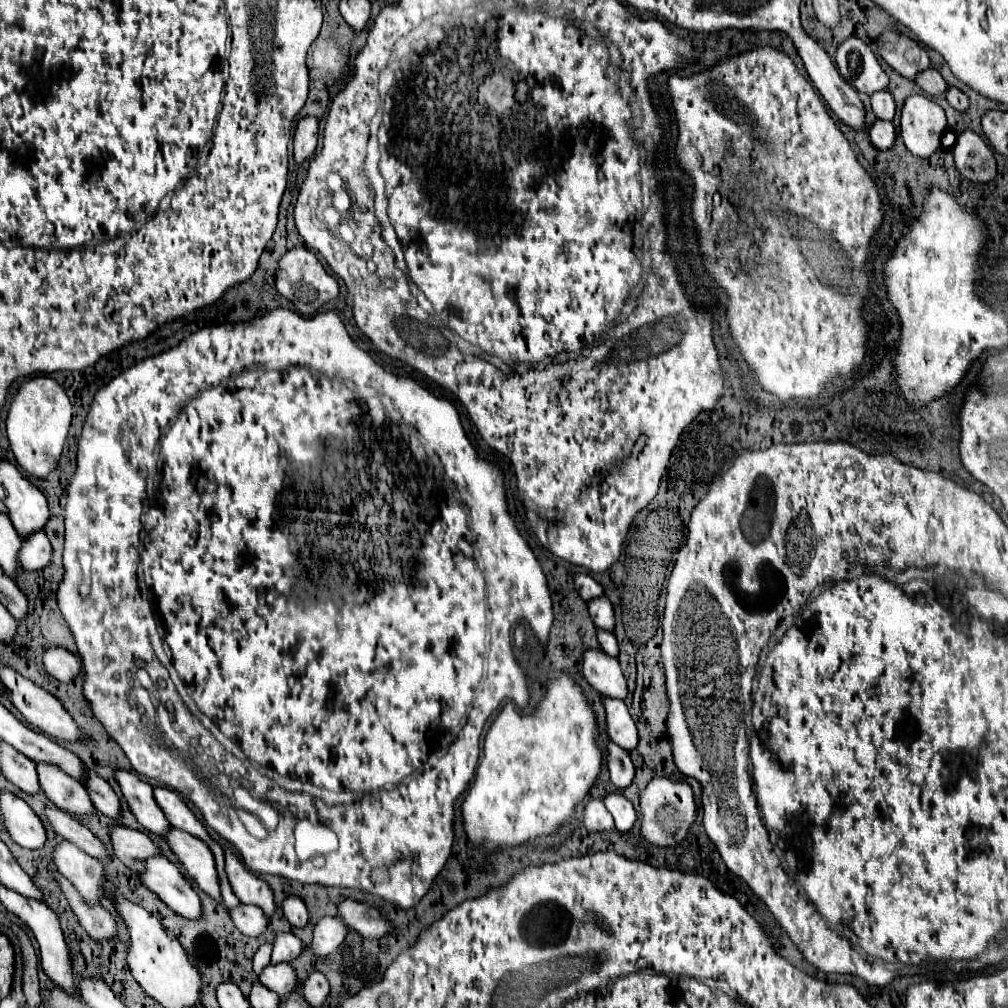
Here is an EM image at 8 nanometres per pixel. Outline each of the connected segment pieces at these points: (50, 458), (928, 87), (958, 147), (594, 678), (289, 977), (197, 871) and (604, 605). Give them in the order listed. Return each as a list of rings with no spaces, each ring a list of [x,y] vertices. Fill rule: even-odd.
[[[33,377],[21,385],[19,393],[13,397],[13,403],[9,407],[7,437],[15,453],[15,459],[25,473],[37,479],[45,479],[57,467],[71,427],[71,415],[71,401],[55,379]]]
[[[927,69],[927,71],[923,71],[921,75],[917,75],[917,85],[923,89],[923,91],[927,91],[929,95],[945,95],[945,91],[947,91],[947,81],[941,77],[941,73],[937,71],[937,69]]]
[[[963,131],[953,147],[957,171],[973,183],[989,183],[997,175],[997,161],[991,147],[975,133]]]
[[[585,651],[583,655],[583,677],[593,685],[601,695],[611,699],[625,699],[629,689],[615,657],[605,655],[603,651]]]
[[[277,963],[277,965],[265,967],[263,973],[259,975],[259,981],[261,981],[261,985],[275,991],[279,997],[293,993],[301,985],[297,971],[293,969],[291,963]]]
[[[173,829],[165,839],[169,841],[171,849],[177,853],[179,861],[185,865],[189,877],[195,879],[195,883],[207,895],[223,903],[221,889],[219,889],[219,875],[209,845],[199,837],[193,837],[191,833],[185,833],[181,829]]]
[[[597,597],[589,601],[589,613],[597,629],[613,631],[615,629],[615,617],[613,617],[613,605],[607,597]]]

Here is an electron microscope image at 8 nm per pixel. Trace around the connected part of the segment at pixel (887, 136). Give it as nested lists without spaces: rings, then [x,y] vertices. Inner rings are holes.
[[[879,119],[879,121],[875,121],[875,125],[871,125],[869,137],[877,149],[889,149],[889,147],[893,147],[897,133],[895,133],[895,127],[891,121]]]

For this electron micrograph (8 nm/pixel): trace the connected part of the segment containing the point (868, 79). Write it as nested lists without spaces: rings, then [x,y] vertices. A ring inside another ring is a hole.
[[[849,37],[837,49],[837,69],[843,79],[857,91],[873,95],[889,87],[889,75],[881,69],[869,43],[859,37]]]

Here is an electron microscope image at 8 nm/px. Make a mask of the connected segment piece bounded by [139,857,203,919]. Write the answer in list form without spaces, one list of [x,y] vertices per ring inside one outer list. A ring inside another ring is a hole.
[[[167,857],[149,859],[147,871],[141,873],[139,879],[179,915],[187,919],[201,919],[203,907],[197,891],[191,887],[191,881],[179,871],[179,867]]]

